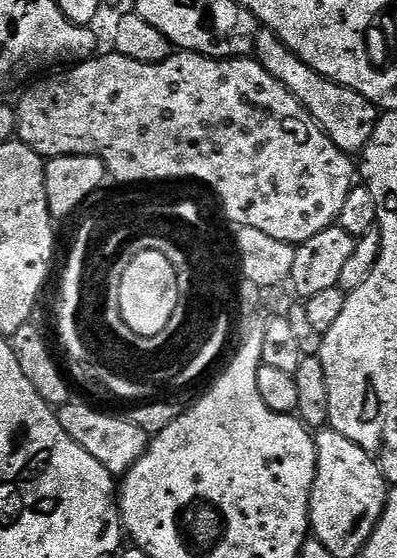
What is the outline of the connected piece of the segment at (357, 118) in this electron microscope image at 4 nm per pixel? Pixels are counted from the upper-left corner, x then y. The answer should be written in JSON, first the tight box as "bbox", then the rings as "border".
{"bbox":[253,29,381,156],"border":[[[260,29],[253,57],[261,64],[261,68],[265,68],[265,72],[269,72],[269,76],[281,80],[281,84],[285,84],[285,88],[289,88],[289,92],[297,96],[297,100],[315,117],[315,123],[329,140],[333,140],[333,144],[337,144],[337,148],[355,156],[369,144],[375,125],[381,117],[381,111],[372,102],[365,100],[365,96],[313,72],[313,68],[309,68],[305,60],[298,58],[272,30]]]}

